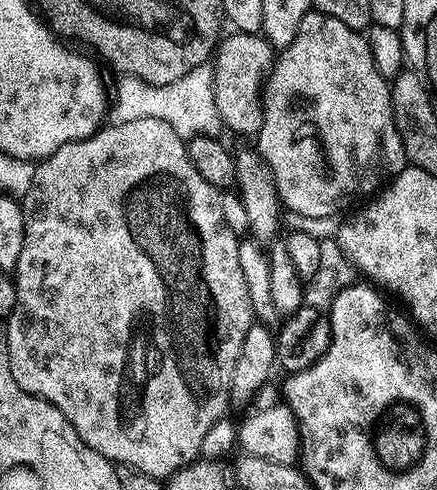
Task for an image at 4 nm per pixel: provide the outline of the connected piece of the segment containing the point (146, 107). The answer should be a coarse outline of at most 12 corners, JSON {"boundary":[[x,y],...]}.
{"boundary":[[209,63],[184,78],[117,79],[113,123],[160,118],[183,138],[223,135]]}

